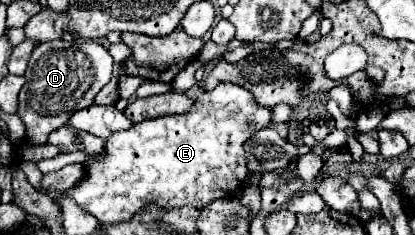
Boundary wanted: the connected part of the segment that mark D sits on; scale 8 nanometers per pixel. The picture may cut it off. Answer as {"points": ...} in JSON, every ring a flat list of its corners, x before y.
{"points":[[50,40,38,44,24,72,26,84,18,96,16,114,22,118,26,136,20,144,16,144,16,150,20,152,26,144,46,144,50,132,64,126,74,112,88,108,96,94,110,82,112,62,112,56,98,40]]}

